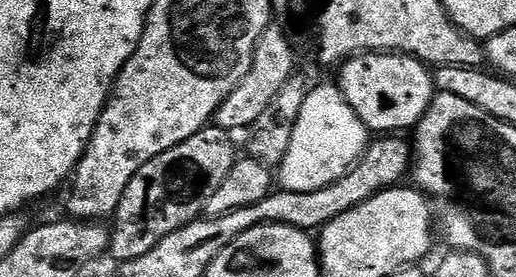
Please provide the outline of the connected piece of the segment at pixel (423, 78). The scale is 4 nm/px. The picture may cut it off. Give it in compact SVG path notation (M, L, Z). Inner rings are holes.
M394 52L354 54L338 67L337 73L339 73L338 88L349 104L349 108L353 108L353 112L357 112L357 116L366 124L368 131L379 136L391 136L396 132L403 132L399 130L414 131L437 93L432 71L418 58L412 58L409 54L396 54Z

